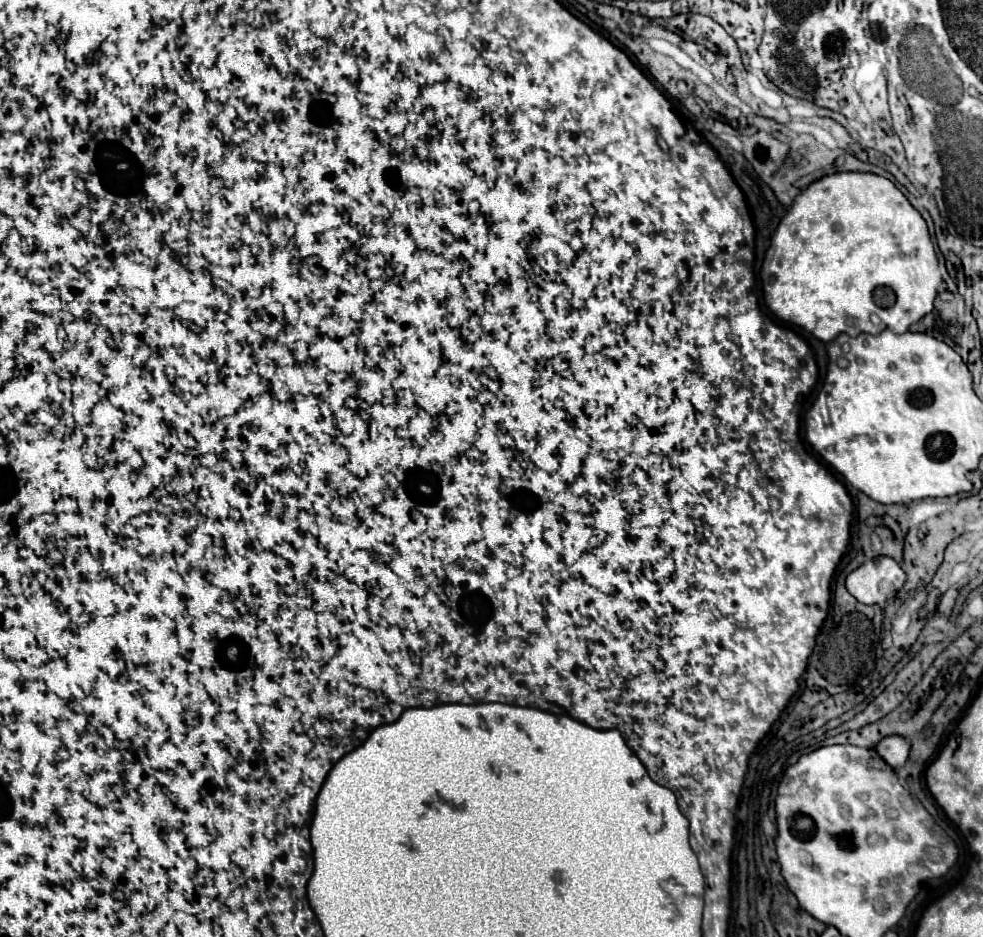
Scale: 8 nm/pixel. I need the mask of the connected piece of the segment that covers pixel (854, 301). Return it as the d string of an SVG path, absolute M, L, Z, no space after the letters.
M835 172L835 174L823 176L821 180L815 180L811 186L807 186L807 190L803 190L803 194L799 194L795 198L791 210L783 216L783 220L779 222L779 226L777 226L773 238L771 238L771 246L765 254L763 268L761 268L761 282L763 282L765 304L769 306L769 310L775 316L779 316L785 322L791 322L791 324L805 328L807 332L811 332L821 342L831 342L839 334L857 336L861 332L879 334L883 330L893 330L897 334L907 332L911 324L919 322L925 314L929 314L933 310L933 300L935 300L937 288L941 284L941 274L939 274L939 262L937 262L935 246L933 246L929 230L927 230L927 222L909 204L905 194L889 178L879 176L879 174L871 174L871 172Z

